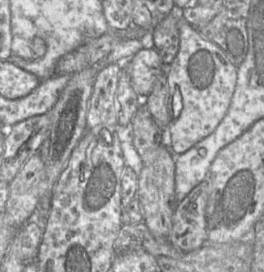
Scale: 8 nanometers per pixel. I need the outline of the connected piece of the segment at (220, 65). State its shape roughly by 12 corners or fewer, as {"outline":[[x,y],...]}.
{"outline":[[182,16],[166,68],[165,144],[182,154],[225,116],[238,67]]}

